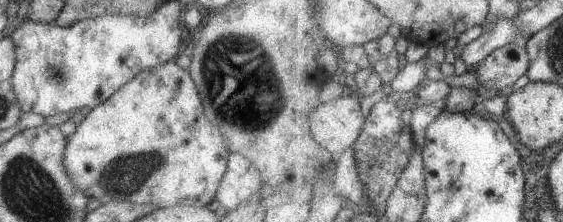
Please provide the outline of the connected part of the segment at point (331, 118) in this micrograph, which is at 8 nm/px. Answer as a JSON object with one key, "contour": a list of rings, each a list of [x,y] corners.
{"contour":[[[346,93],[334,101],[323,102],[316,109],[316,113],[312,115],[312,121],[310,121],[312,133],[318,143],[322,147],[326,147],[330,153],[342,156],[348,149],[355,148],[358,139],[362,136],[368,117],[364,109],[362,109],[361,102],[357,94]]]}

